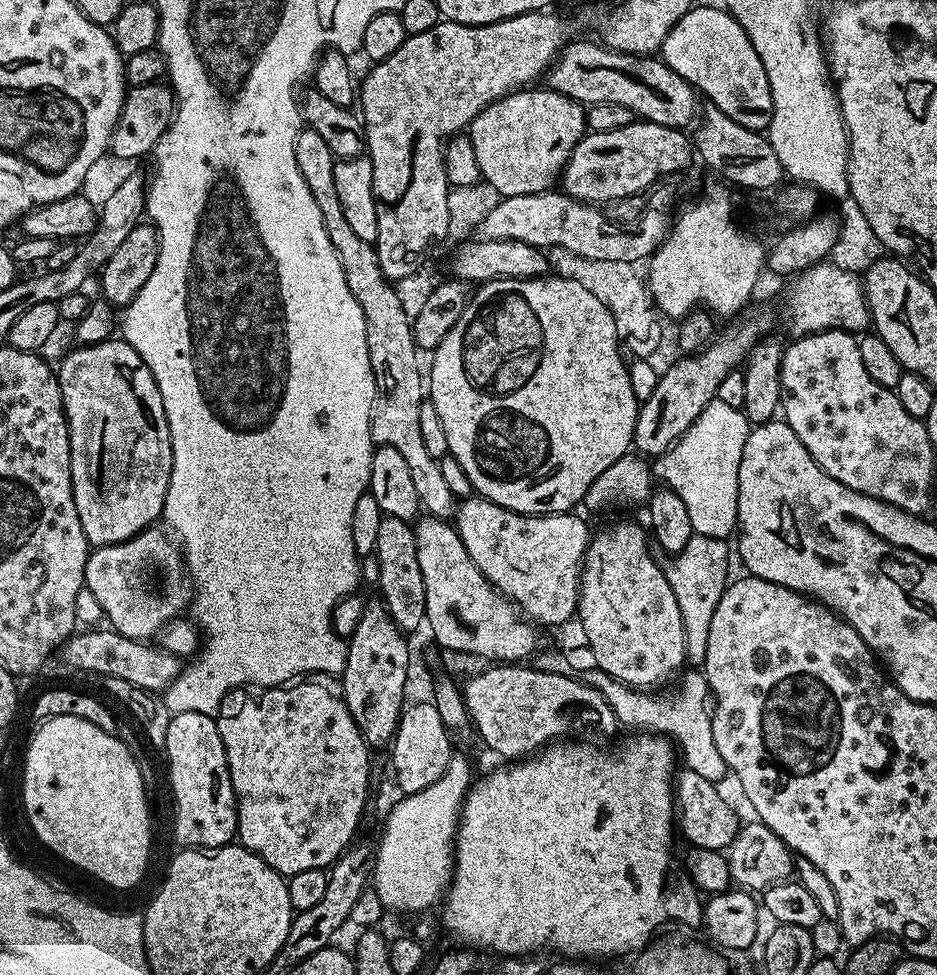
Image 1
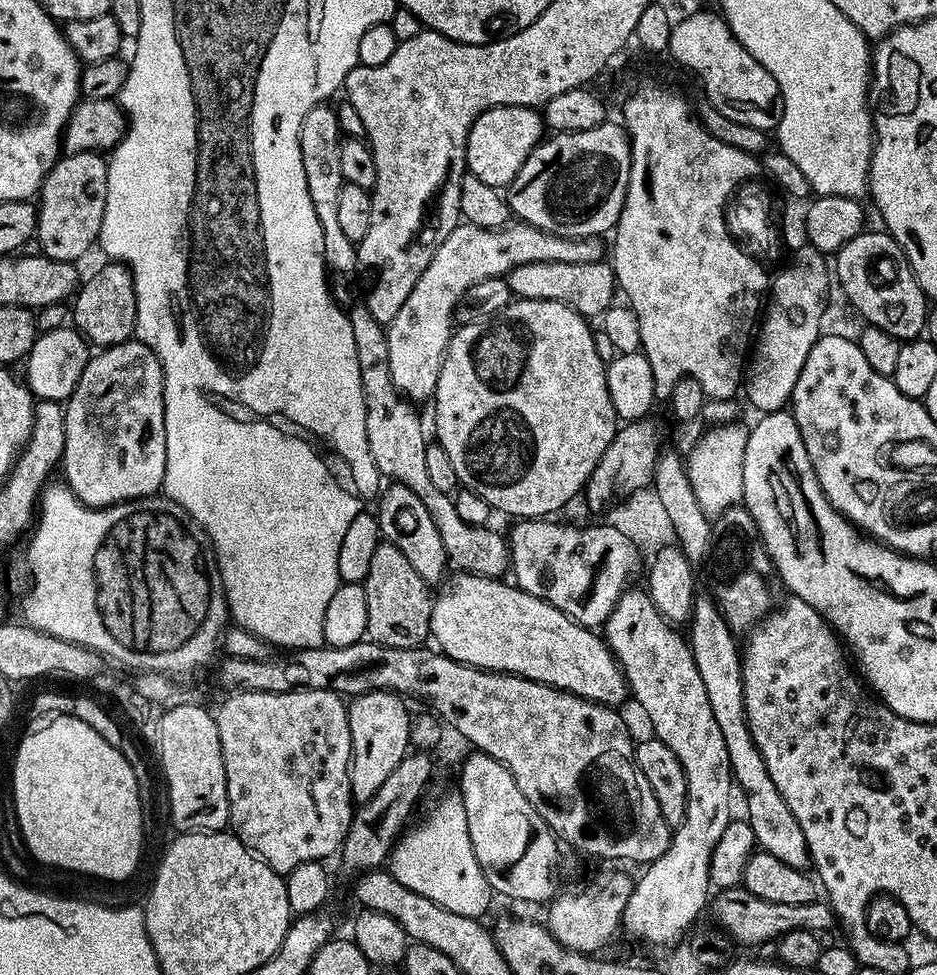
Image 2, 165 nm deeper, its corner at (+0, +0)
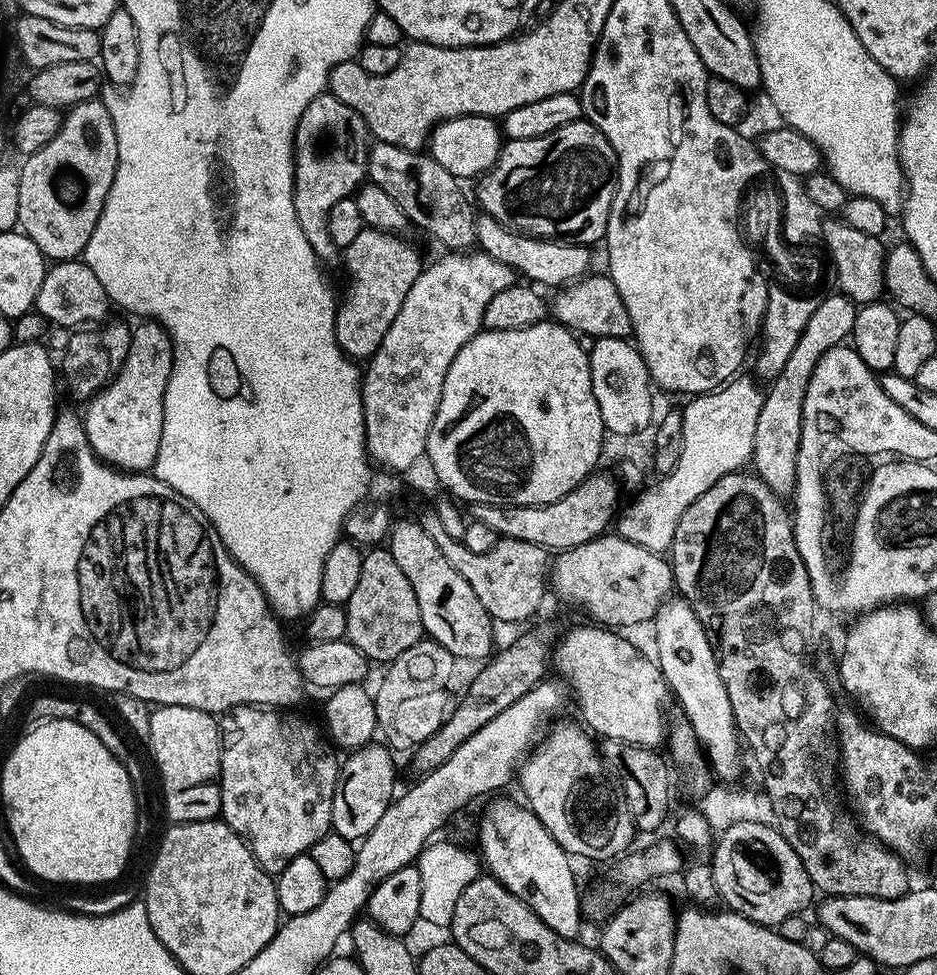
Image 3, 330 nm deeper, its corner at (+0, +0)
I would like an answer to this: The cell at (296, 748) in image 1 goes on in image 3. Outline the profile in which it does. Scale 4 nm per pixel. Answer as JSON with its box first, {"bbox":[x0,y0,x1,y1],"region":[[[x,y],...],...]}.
{"bbox":[219,704,341,874],"region":[[[243,704],[241,708],[234,708],[230,712],[225,712],[219,717],[220,725],[220,816],[224,823],[230,825],[239,835],[244,837],[249,848],[252,849],[254,858],[262,866],[262,870],[269,874],[278,874],[288,865],[289,860],[295,856],[302,856],[311,853],[314,842],[318,838],[328,835],[332,827],[332,803],[334,802],[334,790],[336,789],[336,779],[340,776],[341,761],[336,760],[337,753],[333,745],[326,739],[325,733],[319,727],[315,728],[308,720],[303,720],[296,714],[285,714],[280,710],[271,708],[261,708],[250,704]]]}

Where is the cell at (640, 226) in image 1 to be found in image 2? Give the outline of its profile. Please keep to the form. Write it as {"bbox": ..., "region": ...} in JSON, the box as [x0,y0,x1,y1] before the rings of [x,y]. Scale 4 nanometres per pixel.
{"bbox":[386,222,606,402],"region":[[[467,222],[457,224],[446,242],[438,246],[434,258],[430,258],[430,266],[422,270],[422,278],[414,282],[414,290],[410,290],[410,298],[406,298],[394,322],[386,325],[390,376],[394,378],[394,386],[400,395],[413,402],[431,401],[435,397],[444,353],[452,341],[456,308],[474,282],[495,276],[507,277],[514,266],[526,266],[526,262],[604,260],[606,248],[600,243],[594,236],[587,236],[584,240],[562,238],[519,222],[509,222],[503,228],[483,228]]]}

